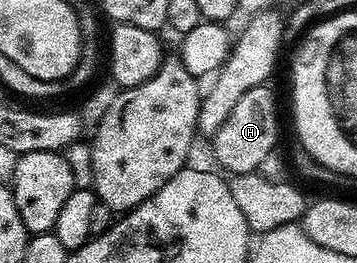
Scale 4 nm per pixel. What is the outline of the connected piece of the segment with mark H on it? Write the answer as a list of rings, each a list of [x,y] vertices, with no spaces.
[[[264,86],[249,90],[249,94],[244,94],[241,102],[237,102],[233,114],[225,118],[225,126],[217,130],[213,138],[215,160],[224,173],[238,174],[262,169],[267,155],[274,150],[275,139],[279,136],[279,108],[275,105],[275,96],[269,89],[270,87]]]

